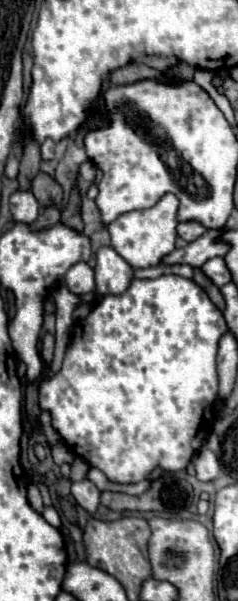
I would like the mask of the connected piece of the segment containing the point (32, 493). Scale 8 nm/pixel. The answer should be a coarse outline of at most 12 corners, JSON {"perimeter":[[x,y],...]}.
{"perimeter":[[35,484],[27,488],[27,500],[31,508],[41,514],[43,502],[41,492]]}

